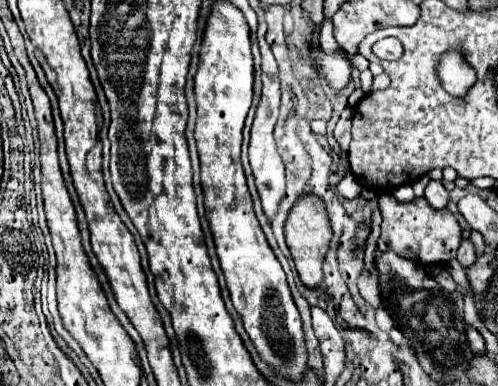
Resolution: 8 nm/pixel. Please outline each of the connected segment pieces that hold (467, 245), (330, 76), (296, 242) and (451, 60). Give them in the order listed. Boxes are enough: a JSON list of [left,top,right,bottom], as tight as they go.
[[457,238,477,268],[311,52,351,90],[285,194,331,288],[439,52,475,96]]

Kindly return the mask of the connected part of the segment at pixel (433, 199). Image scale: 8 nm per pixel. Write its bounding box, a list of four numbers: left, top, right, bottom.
[425,180,447,208]

